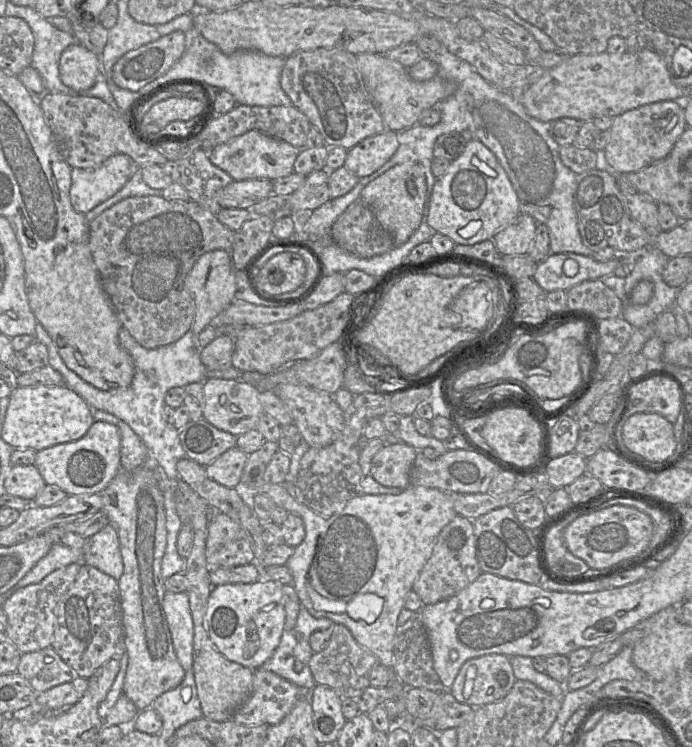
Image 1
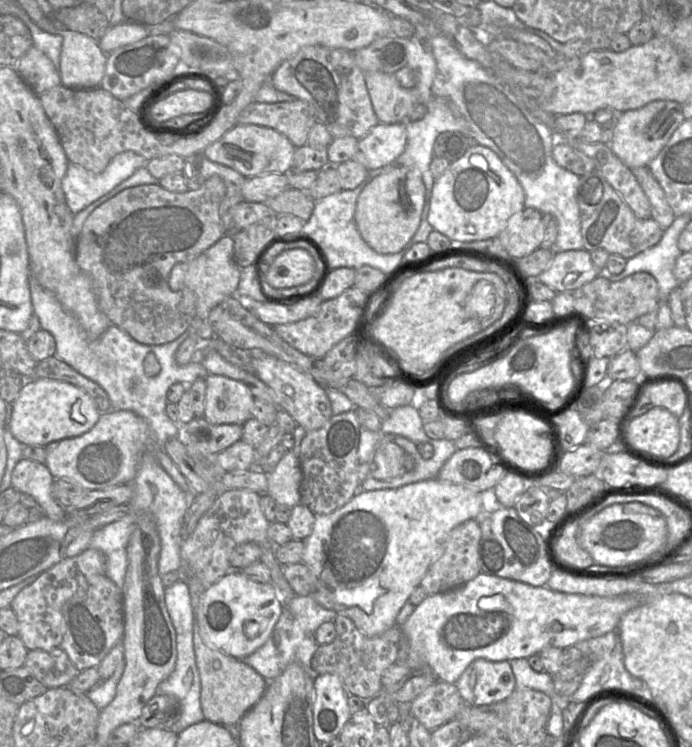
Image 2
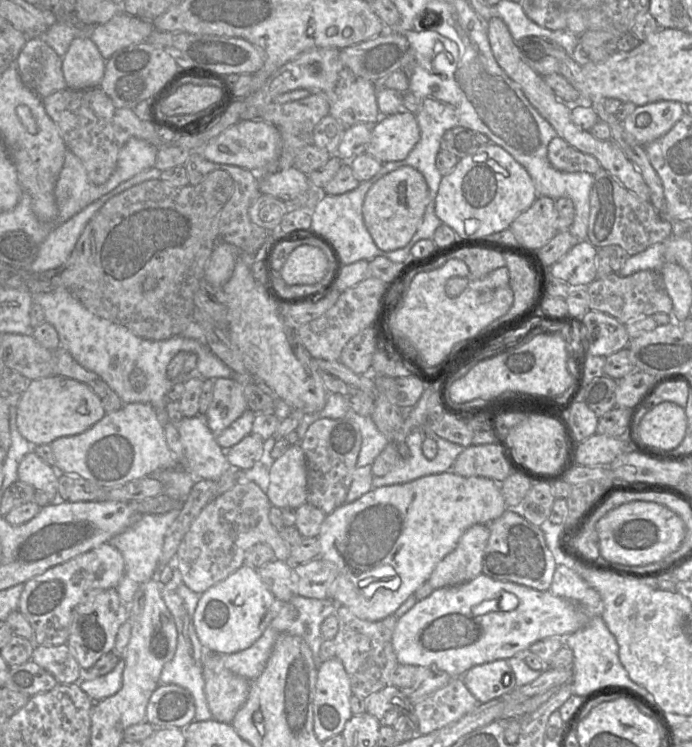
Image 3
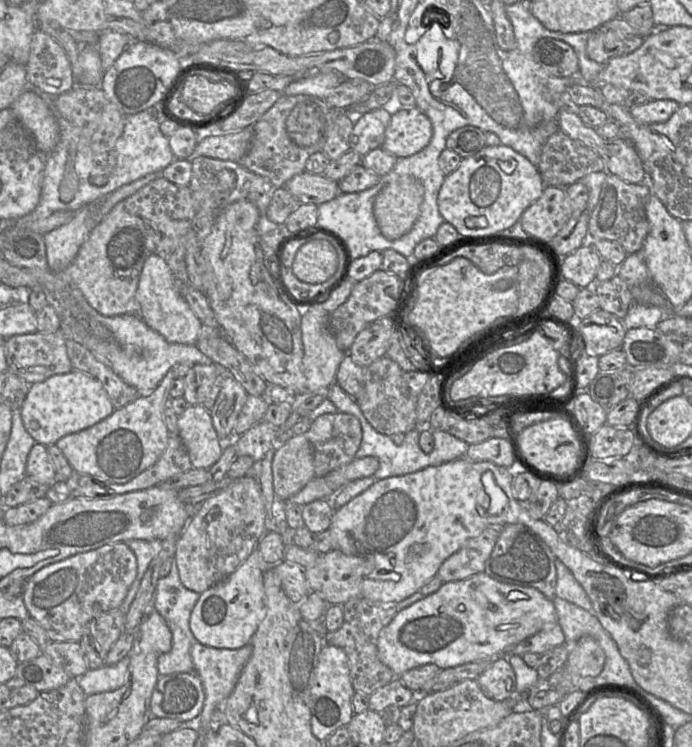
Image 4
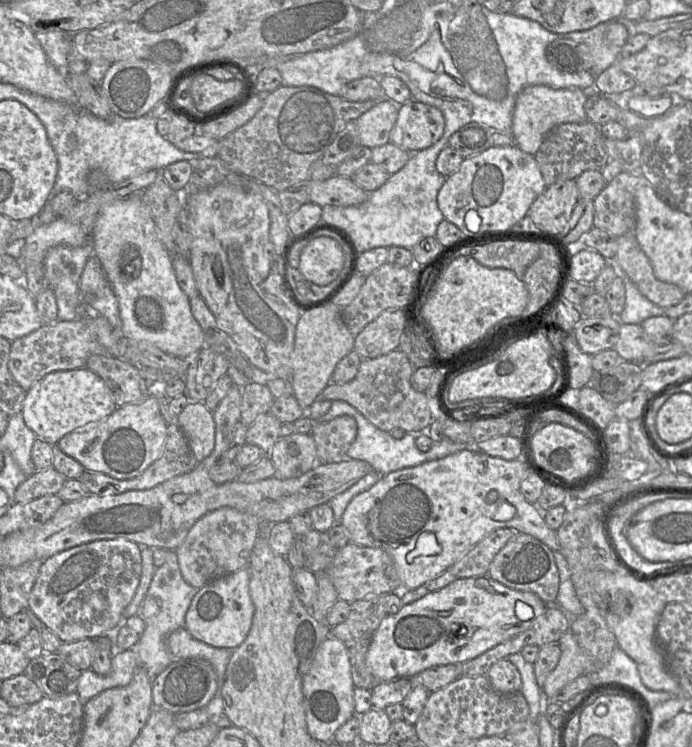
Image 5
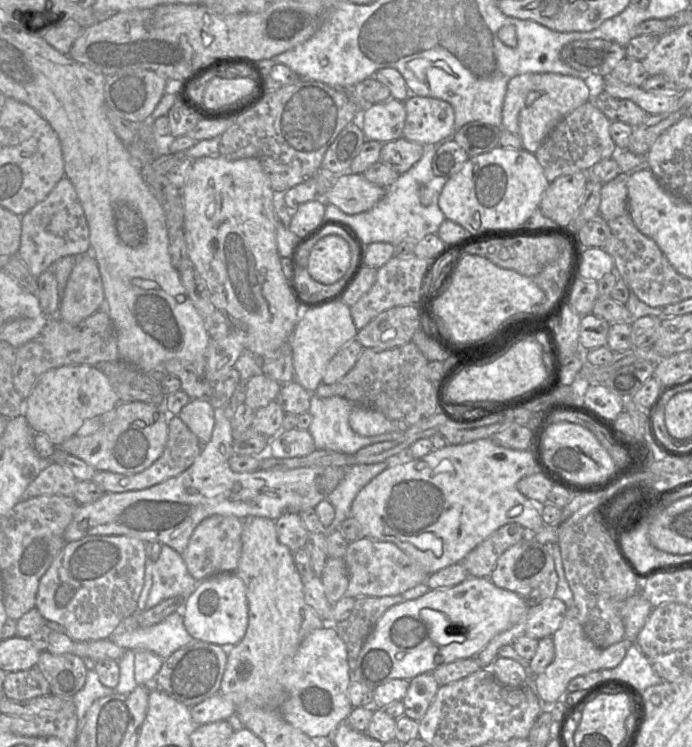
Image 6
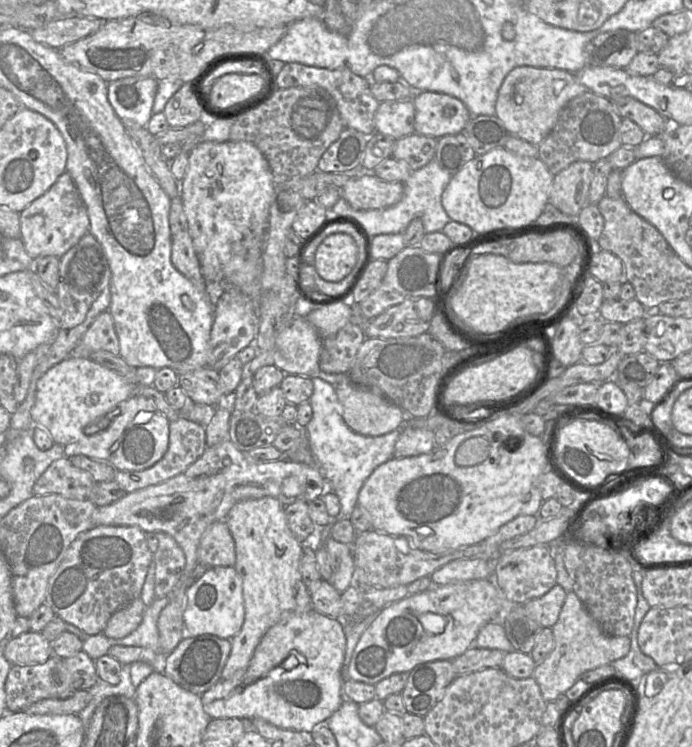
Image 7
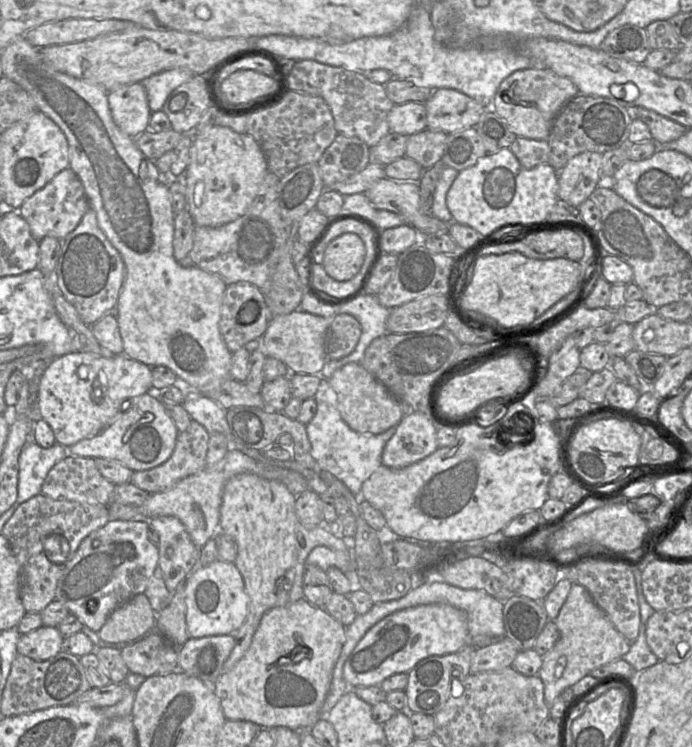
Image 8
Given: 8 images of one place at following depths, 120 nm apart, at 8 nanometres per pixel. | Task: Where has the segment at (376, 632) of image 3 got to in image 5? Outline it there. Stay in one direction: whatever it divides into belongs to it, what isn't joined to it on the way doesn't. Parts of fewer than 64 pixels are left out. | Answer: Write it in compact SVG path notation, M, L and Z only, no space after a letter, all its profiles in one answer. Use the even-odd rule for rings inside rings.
M401 592L369 596L365 599L352 602L348 618L344 622L330 628L329 636L342 641L348 650L351 676L355 687L371 691L378 683L381 683L375 679L367 666L366 654L382 620L388 615L397 613L401 606Z

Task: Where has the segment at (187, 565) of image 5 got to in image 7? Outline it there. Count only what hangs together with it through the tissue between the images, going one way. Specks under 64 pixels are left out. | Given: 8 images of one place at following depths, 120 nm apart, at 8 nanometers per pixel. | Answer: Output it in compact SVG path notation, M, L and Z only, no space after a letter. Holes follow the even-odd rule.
M224 520L216 521L206 529L197 549L197 560L209 567L235 566L235 541Z

